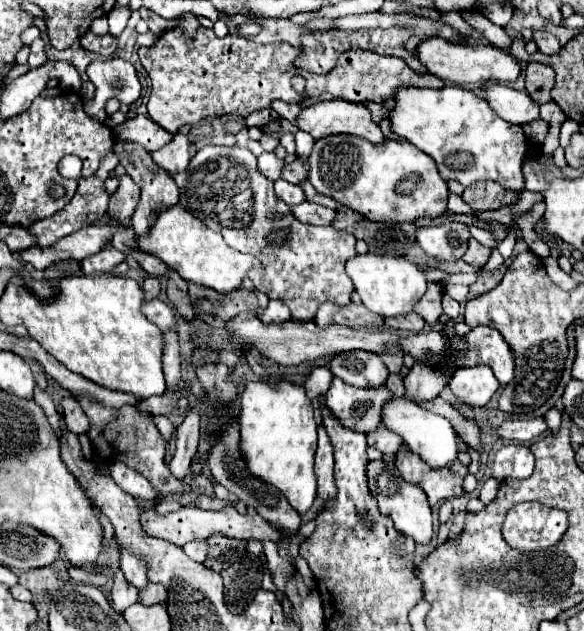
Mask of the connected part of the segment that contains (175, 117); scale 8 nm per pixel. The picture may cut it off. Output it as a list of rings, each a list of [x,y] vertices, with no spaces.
[[[200,27],[192,43],[186,43],[180,31],[168,31],[160,35],[152,47],[140,47],[138,55],[152,79],[148,115],[172,135],[178,133],[182,125],[192,125],[202,119],[220,115],[246,117],[252,111],[268,109],[274,99],[284,103],[300,101],[298,93],[292,97],[290,83],[292,75],[296,75],[292,61],[300,55],[300,49],[290,43],[260,45],[236,33],[220,39],[212,29]]]

